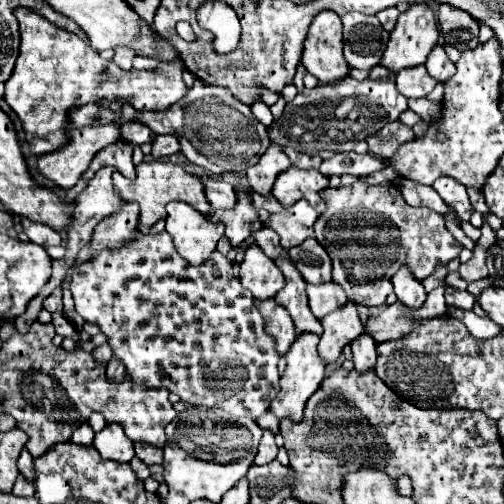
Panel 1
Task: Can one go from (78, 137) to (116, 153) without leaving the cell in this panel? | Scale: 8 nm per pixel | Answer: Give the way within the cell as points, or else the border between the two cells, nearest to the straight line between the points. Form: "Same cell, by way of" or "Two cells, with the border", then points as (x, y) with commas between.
Two cells, with the border (82, 177), (91, 165), (97, 152), (114, 144), (114, 141), (119, 140)

